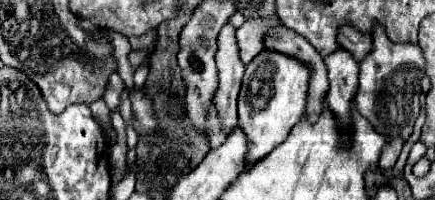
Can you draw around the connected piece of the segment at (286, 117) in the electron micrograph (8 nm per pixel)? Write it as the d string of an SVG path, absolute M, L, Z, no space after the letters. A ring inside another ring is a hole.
M273 50L259 52L247 64L239 94L239 126L249 138L249 164L255 164L263 156L267 156L273 146L279 146L305 114L309 78L311 70L309 66L305 66L305 62L297 62L297 58L289 58L287 54Z

